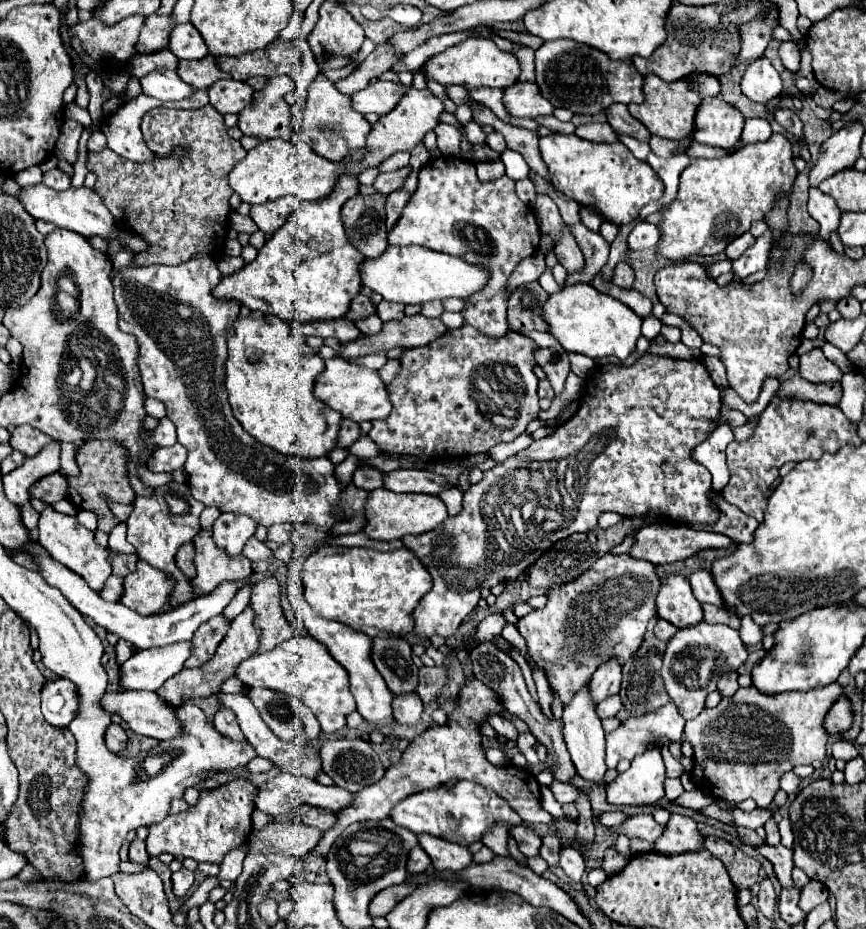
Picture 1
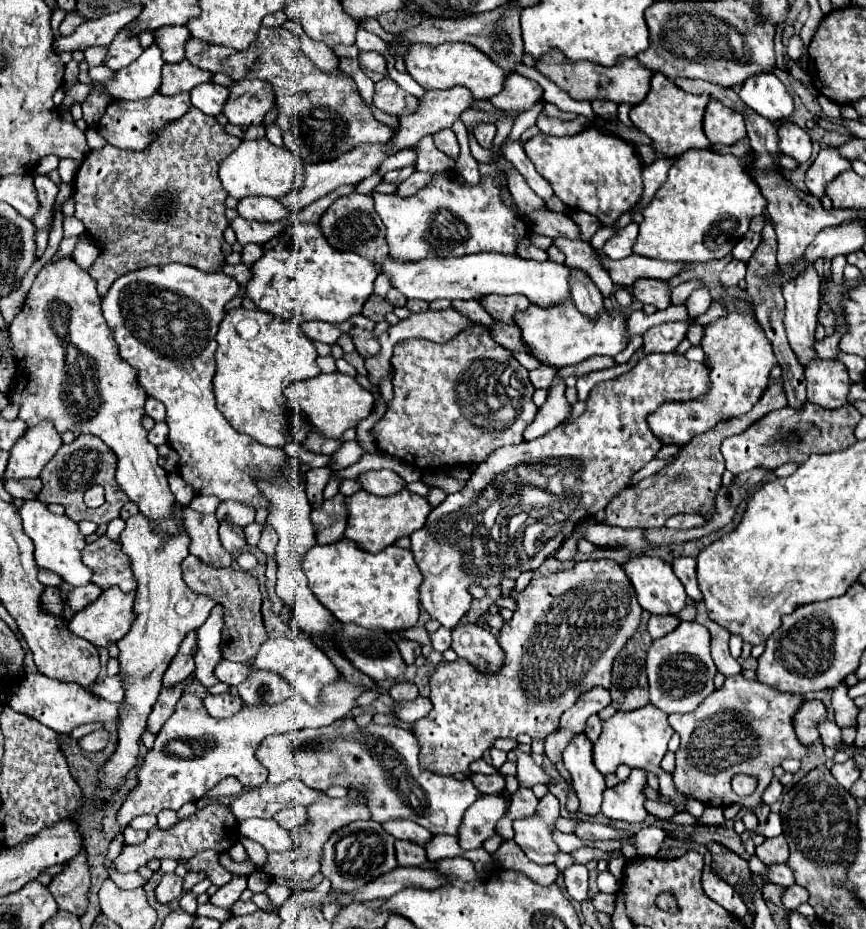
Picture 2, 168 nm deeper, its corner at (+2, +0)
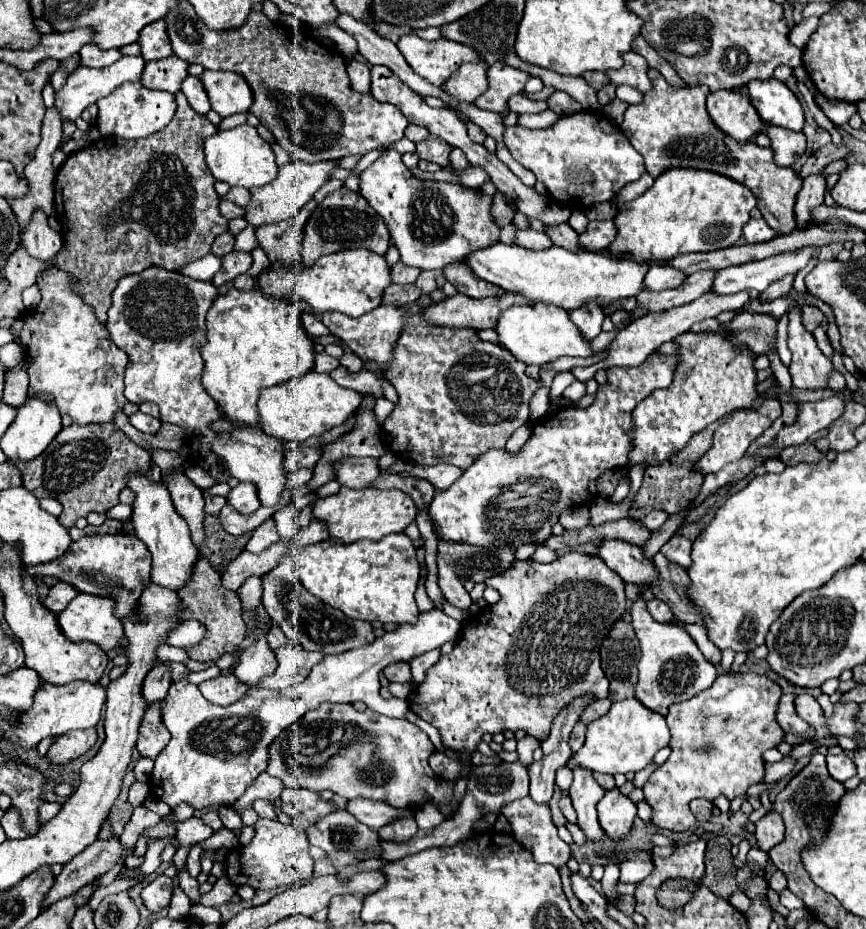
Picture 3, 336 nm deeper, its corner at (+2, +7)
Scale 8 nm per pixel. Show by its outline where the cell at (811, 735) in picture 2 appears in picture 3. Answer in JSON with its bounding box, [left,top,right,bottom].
[778,694,810,734]

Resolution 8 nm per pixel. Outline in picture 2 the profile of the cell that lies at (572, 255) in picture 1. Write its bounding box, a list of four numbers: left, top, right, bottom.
[570,269,604,319]

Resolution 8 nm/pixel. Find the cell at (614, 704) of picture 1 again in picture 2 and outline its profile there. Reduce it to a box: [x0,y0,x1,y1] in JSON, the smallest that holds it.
[584,715,602,743]

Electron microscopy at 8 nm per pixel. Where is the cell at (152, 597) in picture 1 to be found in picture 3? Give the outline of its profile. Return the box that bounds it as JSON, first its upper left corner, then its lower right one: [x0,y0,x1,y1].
[58,594,124,652]

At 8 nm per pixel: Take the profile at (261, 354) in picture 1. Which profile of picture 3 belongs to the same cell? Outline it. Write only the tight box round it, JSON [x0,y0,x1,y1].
[202,288,314,428]

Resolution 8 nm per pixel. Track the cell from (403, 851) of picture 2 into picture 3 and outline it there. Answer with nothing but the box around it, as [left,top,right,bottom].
[380,820,418,842]

